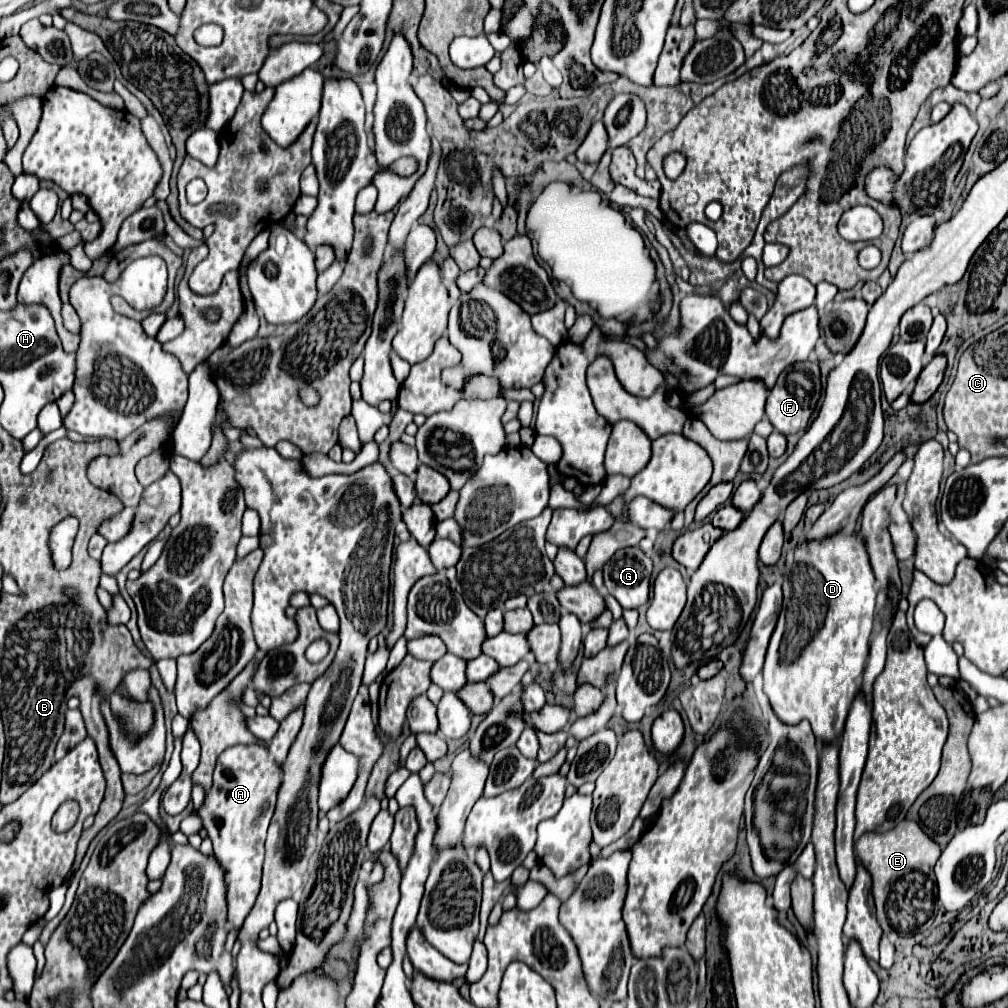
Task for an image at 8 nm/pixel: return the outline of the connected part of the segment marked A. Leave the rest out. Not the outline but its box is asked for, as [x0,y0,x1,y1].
[199,745,281,931]

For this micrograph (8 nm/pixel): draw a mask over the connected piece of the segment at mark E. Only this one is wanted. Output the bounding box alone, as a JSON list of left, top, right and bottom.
[855,821,941,937]

